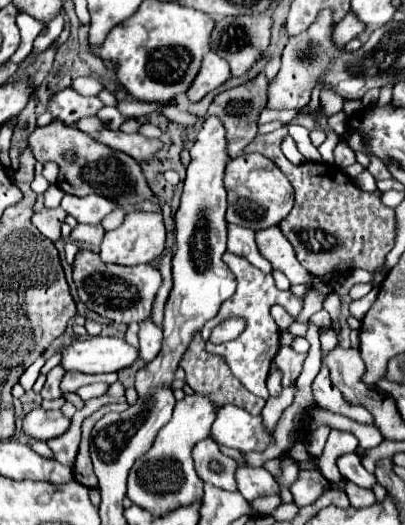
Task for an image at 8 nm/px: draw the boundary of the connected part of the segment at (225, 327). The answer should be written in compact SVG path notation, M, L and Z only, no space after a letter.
M229 318L225 322L221 322L213 332L211 332L211 342L219 344L219 342L227 342L237 338L244 331L246 322L243 318Z

